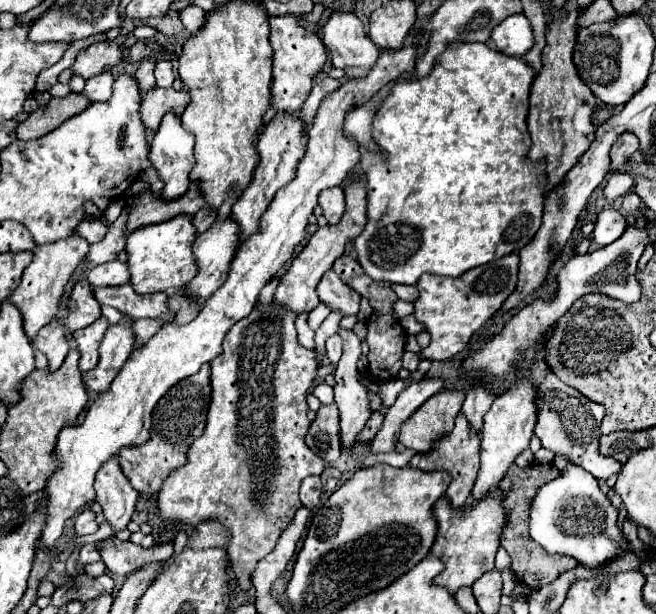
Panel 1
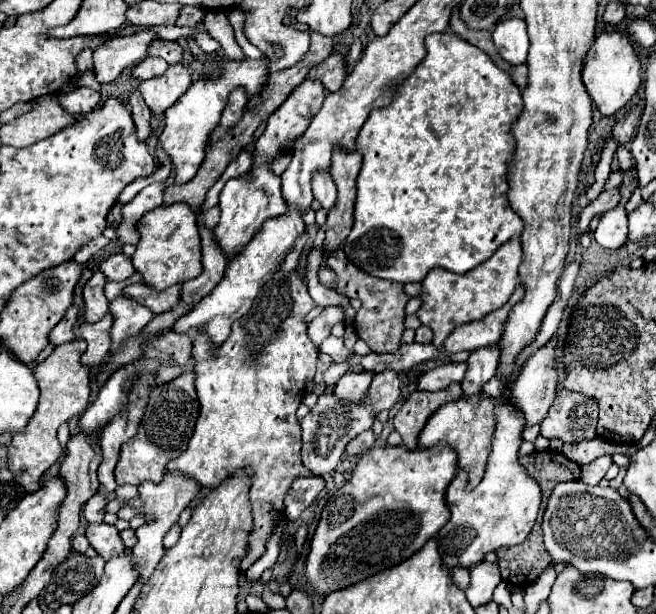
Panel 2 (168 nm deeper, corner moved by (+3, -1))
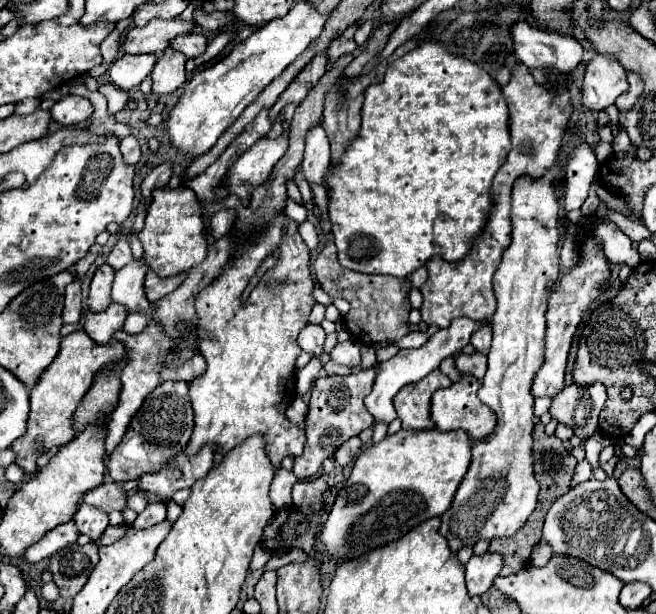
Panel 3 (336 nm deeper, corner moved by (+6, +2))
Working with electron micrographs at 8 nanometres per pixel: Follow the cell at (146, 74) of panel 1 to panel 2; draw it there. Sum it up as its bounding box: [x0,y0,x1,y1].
[129,87,151,141]

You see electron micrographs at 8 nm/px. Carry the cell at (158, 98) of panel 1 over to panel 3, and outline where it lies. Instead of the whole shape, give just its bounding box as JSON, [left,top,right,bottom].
[152,50,186,94]

